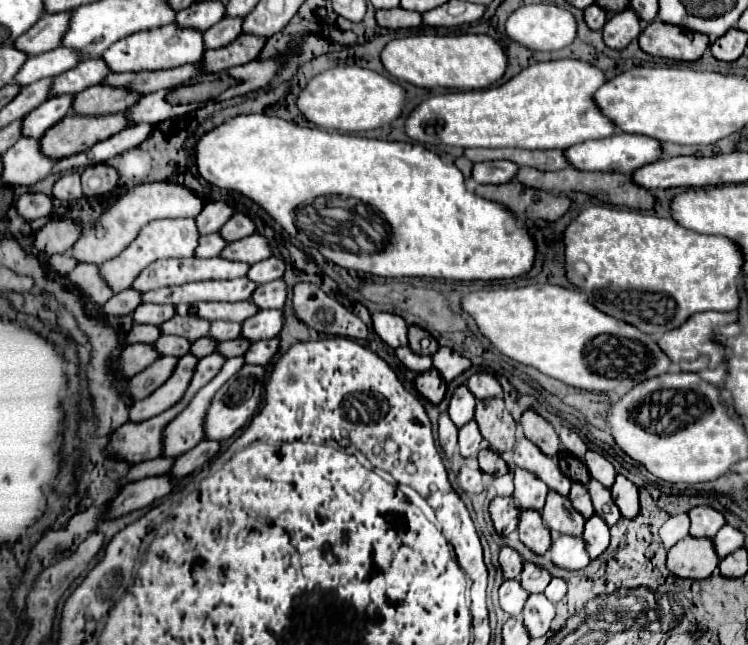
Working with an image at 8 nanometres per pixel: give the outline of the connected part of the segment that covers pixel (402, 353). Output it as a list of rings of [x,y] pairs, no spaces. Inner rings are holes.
[[[400,347],[396,349],[396,357],[400,359],[400,363],[410,369],[412,373],[420,375],[420,373],[426,373],[432,369],[432,357],[422,357],[422,355],[416,355],[414,351],[410,351],[408,347]]]

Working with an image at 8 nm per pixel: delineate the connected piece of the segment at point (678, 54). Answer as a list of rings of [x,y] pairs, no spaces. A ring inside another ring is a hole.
[[[662,21],[650,23],[640,33],[638,41],[644,53],[674,61],[698,61],[708,47],[706,35],[676,25],[666,25]]]

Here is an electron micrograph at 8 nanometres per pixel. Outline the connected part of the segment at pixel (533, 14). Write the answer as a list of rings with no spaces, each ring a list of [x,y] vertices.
[[[526,5],[516,9],[508,21],[506,21],[506,33],[510,39],[520,43],[522,47],[528,47],[532,51],[556,51],[562,47],[568,47],[576,37],[576,21],[572,13],[566,9],[560,9],[556,5]]]

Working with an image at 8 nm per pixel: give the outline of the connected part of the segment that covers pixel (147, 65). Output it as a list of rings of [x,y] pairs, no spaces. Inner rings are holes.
[[[176,23],[134,33],[118,43],[114,43],[102,59],[106,61],[112,73],[140,73],[140,71],[160,71],[160,69],[174,69],[180,65],[198,63],[204,55],[204,41],[202,33],[196,29],[180,29]]]

